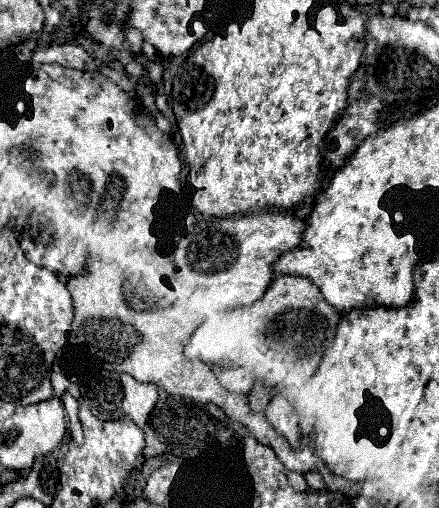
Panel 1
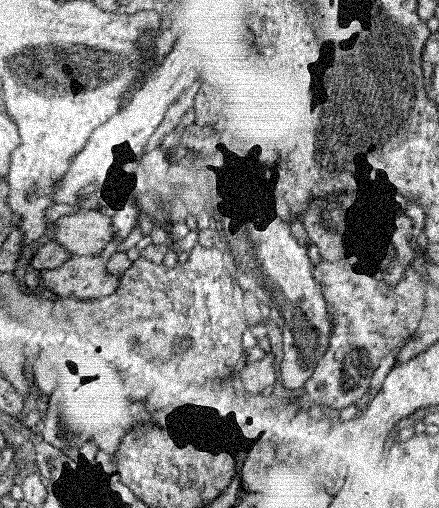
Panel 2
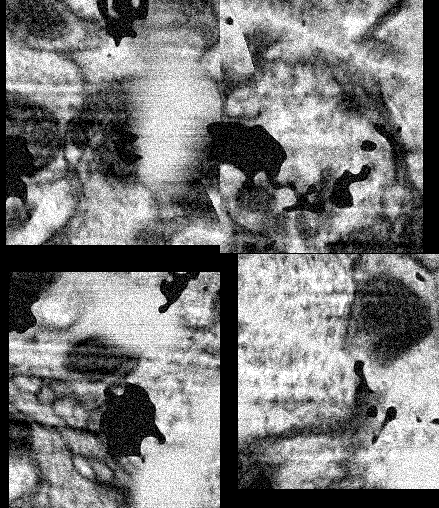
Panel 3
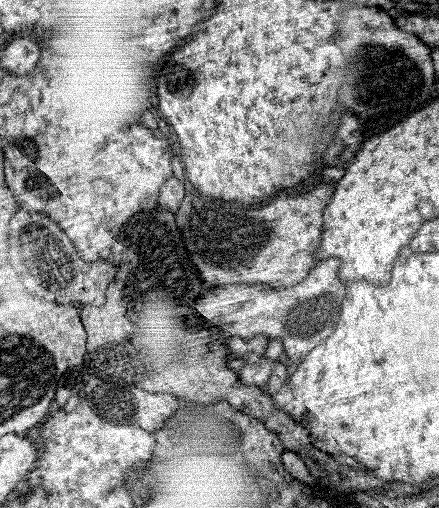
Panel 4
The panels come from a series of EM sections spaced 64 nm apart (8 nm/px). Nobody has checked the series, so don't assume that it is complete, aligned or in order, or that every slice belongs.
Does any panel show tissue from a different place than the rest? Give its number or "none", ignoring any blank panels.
2

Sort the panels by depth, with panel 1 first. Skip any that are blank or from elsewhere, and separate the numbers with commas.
1, 3, 4

